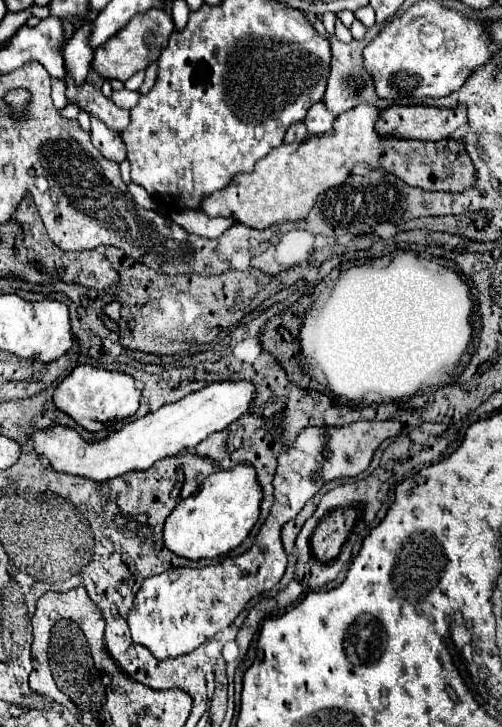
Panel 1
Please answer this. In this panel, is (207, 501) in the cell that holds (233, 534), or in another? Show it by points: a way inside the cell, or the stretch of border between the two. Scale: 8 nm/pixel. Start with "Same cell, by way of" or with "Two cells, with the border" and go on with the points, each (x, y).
Same cell, by way of (216, 520)

